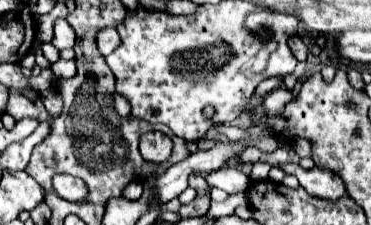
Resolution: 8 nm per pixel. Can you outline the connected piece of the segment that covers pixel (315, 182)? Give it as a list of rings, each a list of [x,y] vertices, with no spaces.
[[[293,163],[278,165],[278,167],[287,175],[297,176],[299,184],[313,196],[337,200],[337,198],[347,194],[343,180],[331,170],[323,170],[323,168],[317,168],[317,166],[311,168],[311,170],[303,170],[300,165]]]

